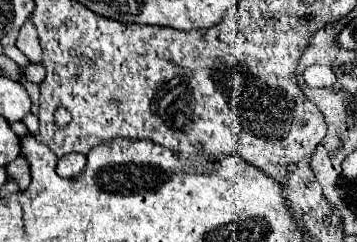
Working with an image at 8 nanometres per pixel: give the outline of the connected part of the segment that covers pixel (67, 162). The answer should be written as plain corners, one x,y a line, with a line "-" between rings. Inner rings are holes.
69,153
69,155
63,155
57,163
57,173
65,179
71,179
71,177
77,177
83,167
85,167
85,155
81,153

